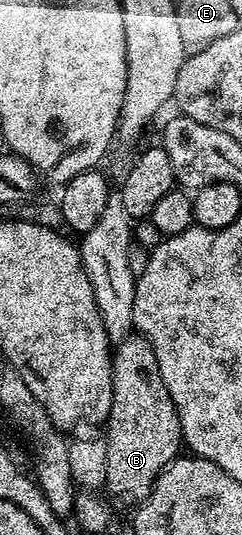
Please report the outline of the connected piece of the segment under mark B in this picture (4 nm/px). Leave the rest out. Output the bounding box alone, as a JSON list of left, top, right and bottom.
[104,335,184,507]

